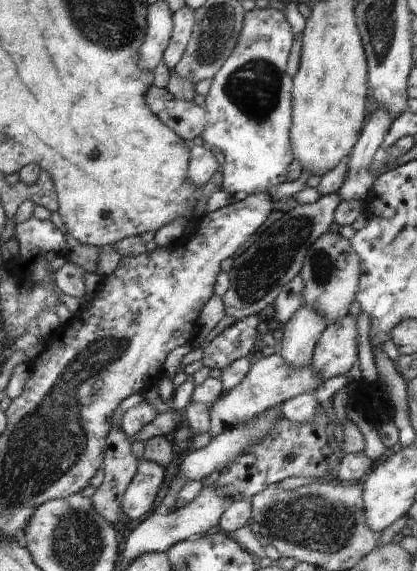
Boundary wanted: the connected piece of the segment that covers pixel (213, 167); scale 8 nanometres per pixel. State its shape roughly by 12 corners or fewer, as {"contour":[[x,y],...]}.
{"contour":[[211,148],[191,150],[189,181],[201,188],[221,169],[222,157]]}

